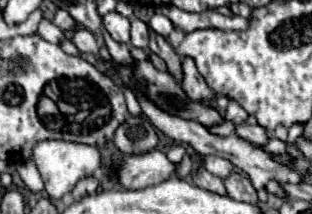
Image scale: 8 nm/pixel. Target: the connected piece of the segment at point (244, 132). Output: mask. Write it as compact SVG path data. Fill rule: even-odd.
M240 124L236 126L236 136L242 138L242 140L248 140L256 146L262 146L268 142L266 138L266 130L262 126L250 126L250 124Z

